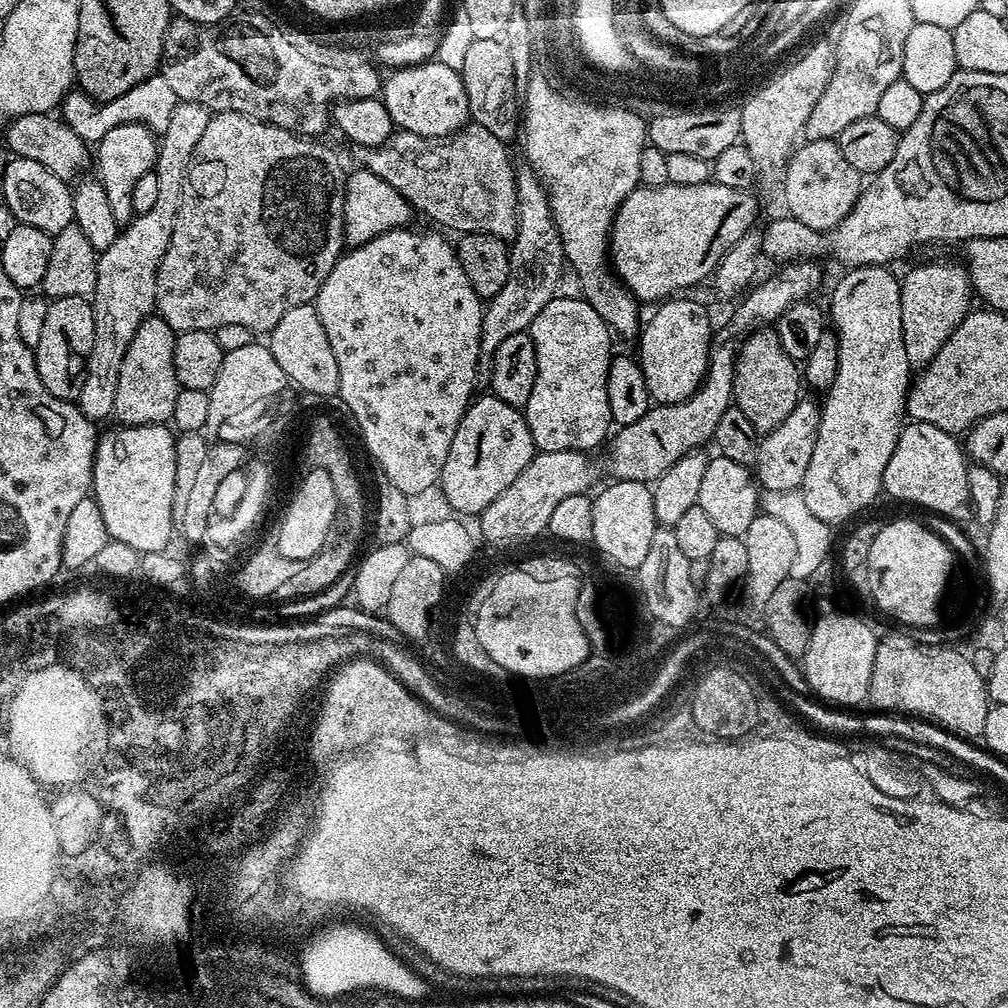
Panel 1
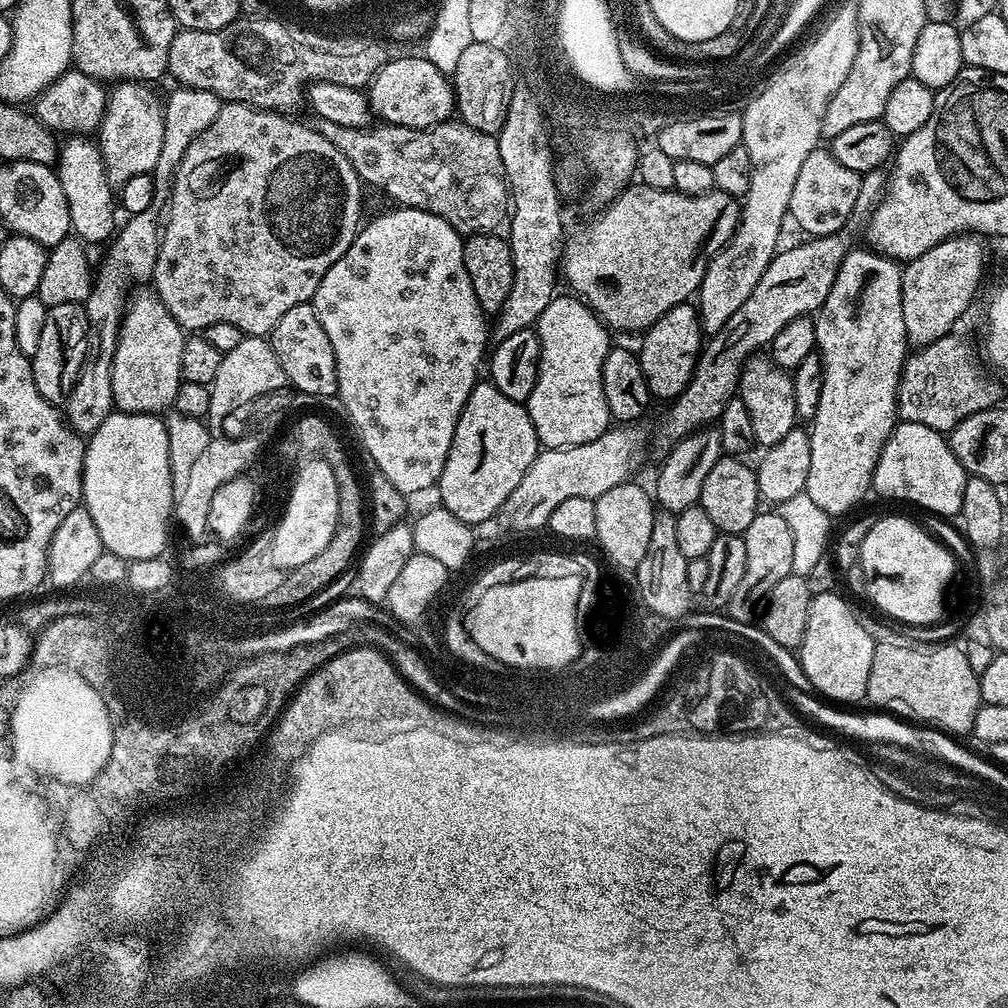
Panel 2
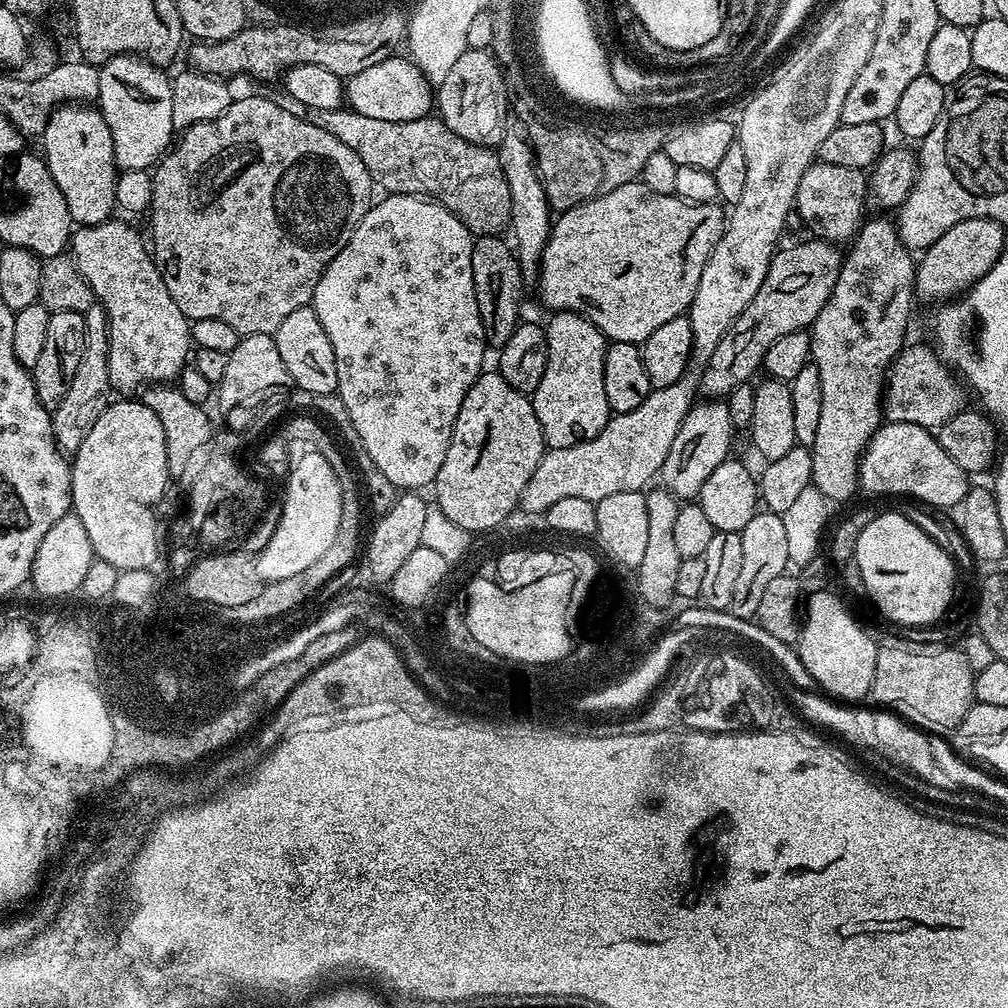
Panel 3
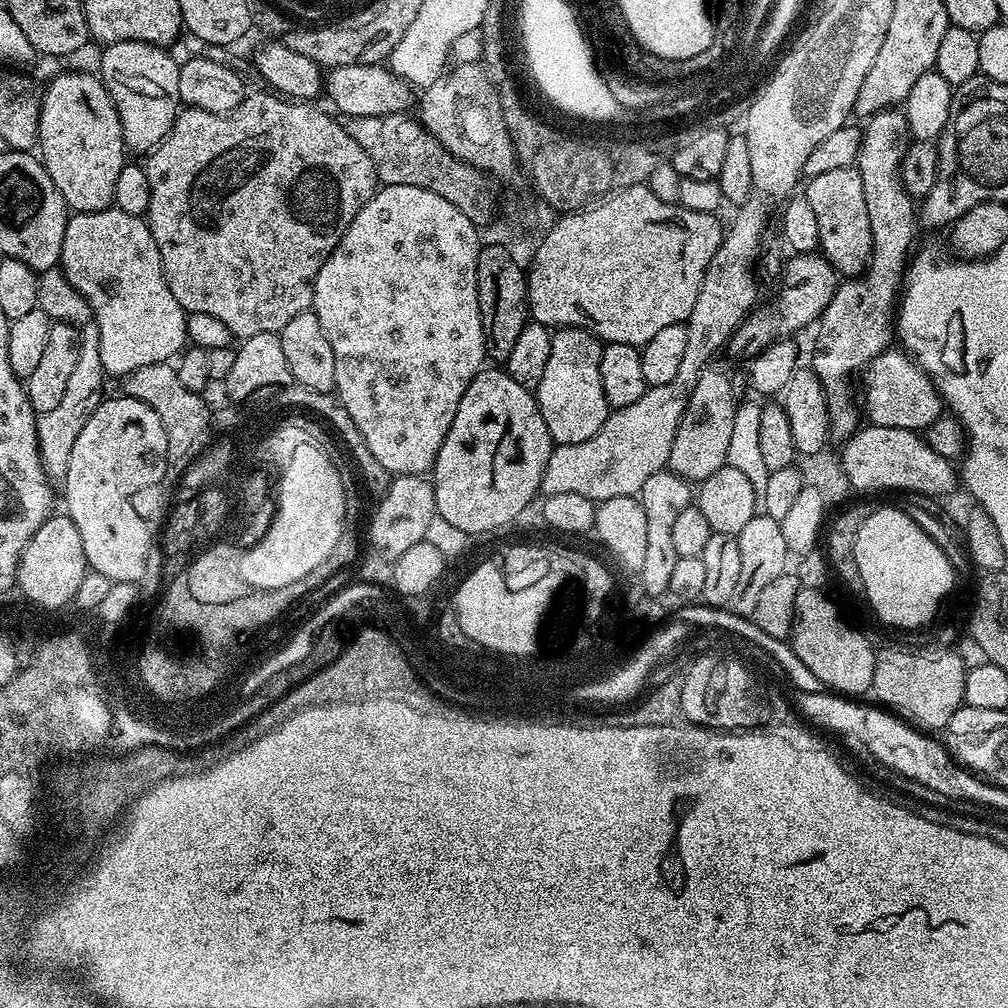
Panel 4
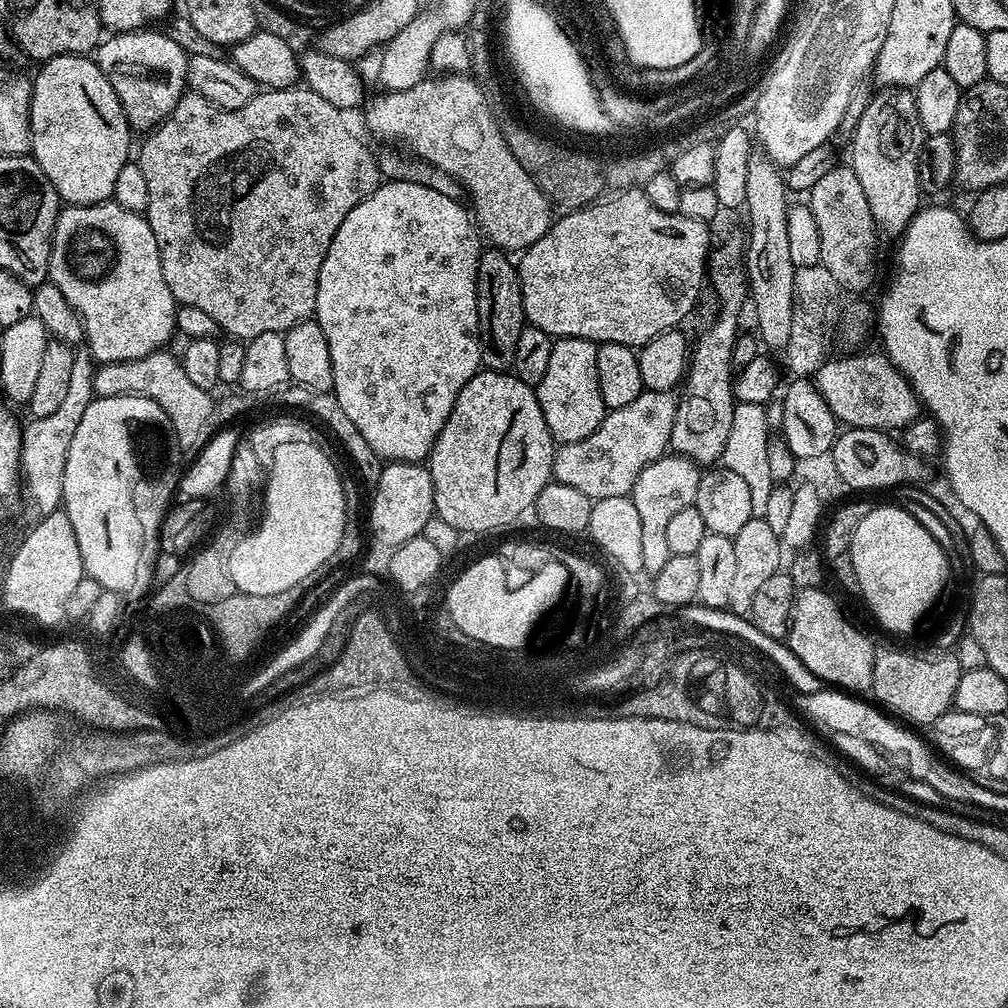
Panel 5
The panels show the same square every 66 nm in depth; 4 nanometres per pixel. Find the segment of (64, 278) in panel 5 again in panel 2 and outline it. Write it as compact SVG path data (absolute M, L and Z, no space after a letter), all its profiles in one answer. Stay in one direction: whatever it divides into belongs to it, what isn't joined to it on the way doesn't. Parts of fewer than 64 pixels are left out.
M140 286L126 305L124 320L120 324L120 341L114 350L114 362L110 374L112 403L122 412L150 412L164 414L176 403L176 395L182 383L182 350L186 329L176 321L174 314L160 301L151 287Z

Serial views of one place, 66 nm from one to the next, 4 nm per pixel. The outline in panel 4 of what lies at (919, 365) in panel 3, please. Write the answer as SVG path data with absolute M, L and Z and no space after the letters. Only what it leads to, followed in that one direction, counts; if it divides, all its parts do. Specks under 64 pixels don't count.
M889 348L872 359L861 373L862 412L868 416L871 425L887 426L891 429L910 429L923 432L944 412L940 392L916 361L903 349Z

